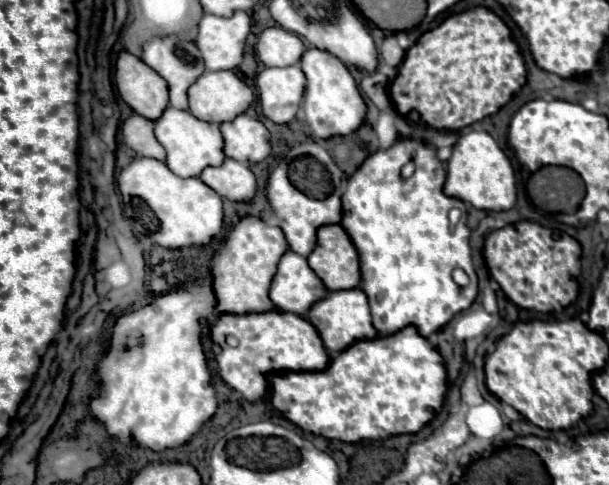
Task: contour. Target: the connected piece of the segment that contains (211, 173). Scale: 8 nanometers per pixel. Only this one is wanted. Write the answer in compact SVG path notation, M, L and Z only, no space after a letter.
M224 159L218 167L206 167L200 179L220 197L230 201L250 201L256 191L256 179L248 165L230 159Z

